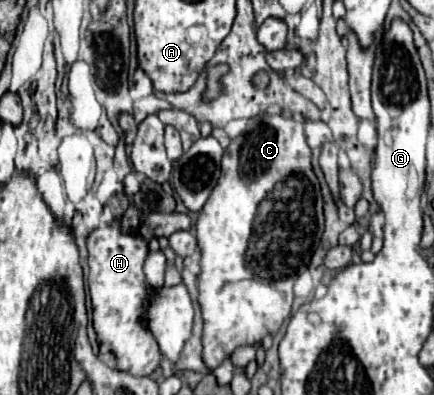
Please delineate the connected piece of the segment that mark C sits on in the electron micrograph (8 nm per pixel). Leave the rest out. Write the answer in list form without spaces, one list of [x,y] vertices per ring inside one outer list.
[[[274,114],[274,116],[264,116],[262,120],[248,120],[248,128],[246,132],[242,132],[238,138],[234,138],[230,142],[230,146],[224,152],[222,158],[222,174],[218,184],[214,186],[208,202],[204,204],[204,208],[200,210],[198,222],[196,222],[196,238],[198,238],[198,248],[202,252],[202,260],[200,260],[200,276],[198,276],[198,290],[200,290],[200,306],[202,306],[202,316],[204,316],[204,334],[202,334],[202,342],[204,342],[204,362],[210,368],[216,368],[224,358],[228,358],[238,346],[256,346],[262,342],[262,338],[266,334],[276,334],[278,328],[282,326],[282,322],[290,316],[290,308],[292,308],[292,286],[302,270],[304,264],[310,264],[310,258],[314,254],[314,250],[320,244],[322,232],[324,232],[324,214],[322,214],[322,194],[320,194],[320,184],[318,178],[312,170],[312,150],[306,142],[306,134],[304,134],[304,122],[302,120],[292,120],[286,118],[284,114]]]

